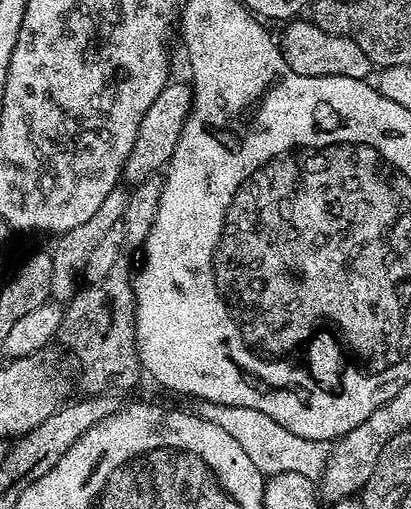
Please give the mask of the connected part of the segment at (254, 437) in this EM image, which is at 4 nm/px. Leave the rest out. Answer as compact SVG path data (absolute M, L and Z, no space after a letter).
M199 400L193 401L191 405L191 413L218 424L218 428L223 428L229 436L234 436L234 441L242 447L242 452L250 456L254 468L258 468L265 476L282 472L299 472L302 476L316 480L326 468L328 455L332 452L332 442L315 442L306 440L302 436L294 436L294 432L286 432L286 428L282 428L278 420L270 420L266 412L258 412L254 408L223 406L217 402Z

